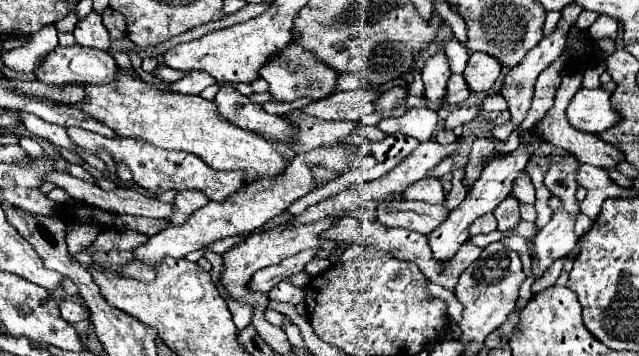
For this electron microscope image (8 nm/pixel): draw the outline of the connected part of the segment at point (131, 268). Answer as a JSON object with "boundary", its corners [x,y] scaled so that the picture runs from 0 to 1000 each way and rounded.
{"boundary":[[[488,419],[479,430],[466,430],[457,447],[454,469],[438,497],[388,514],[379,531],[372,531],[369,542],[363,542],[360,553],[354,553],[354,565],[329,565],[326,576],[304,593],[291,626],[269,632],[269,638],[250,649],[247,660],[232,666],[228,683],[207,699],[210,722],[203,728],[203,739],[200,744],[182,744],[178,761],[185,772],[235,795],[244,778],[247,739],[254,739],[260,716],[282,728],[291,711],[316,699],[332,677],[341,677],[341,671],[351,671],[360,660],[376,660],[376,654],[397,649],[397,643],[410,638],[416,621],[423,621],[426,610],[448,593],[466,553],[473,553],[491,531],[491,508],[488,508],[488,492],[482,480],[482,463],[504,463],[504,469],[513,469],[526,486],[538,486],[541,475],[548,475],[548,447],[541,441],[538,419]]]}

